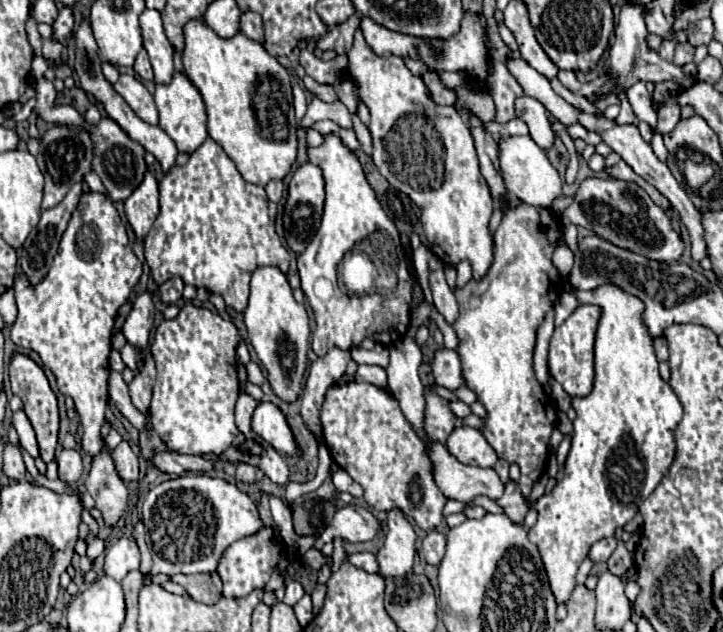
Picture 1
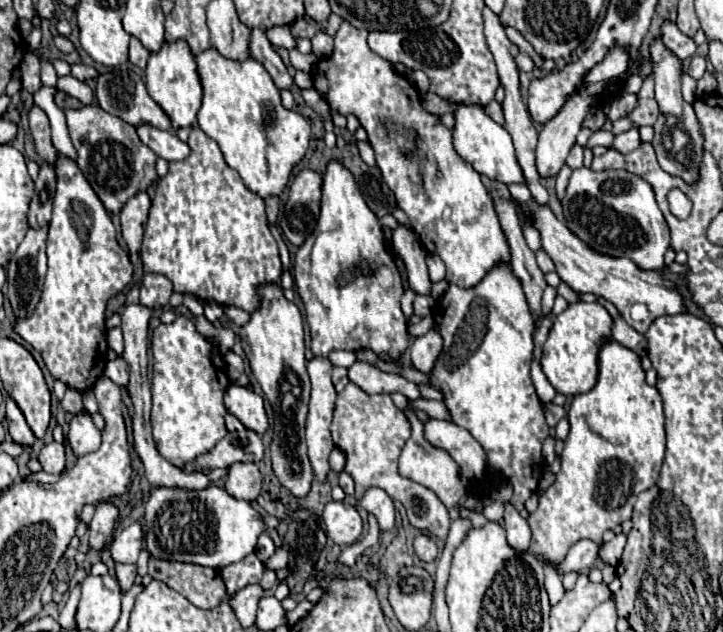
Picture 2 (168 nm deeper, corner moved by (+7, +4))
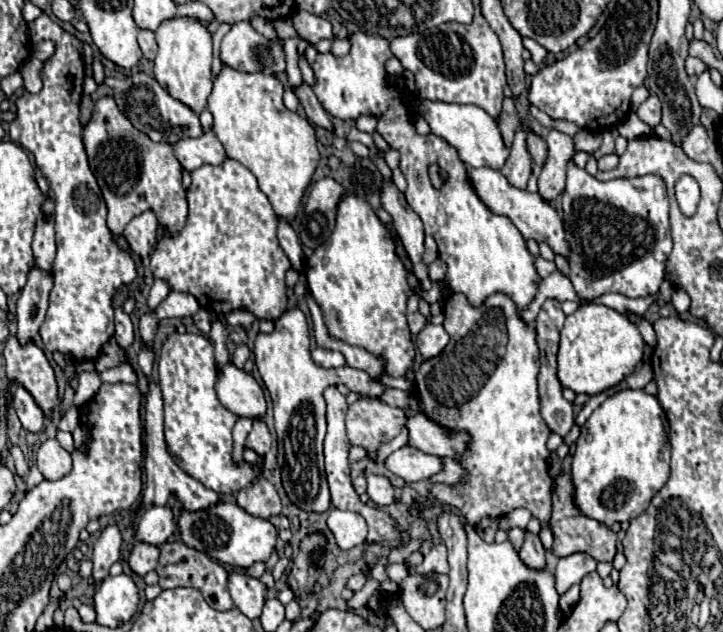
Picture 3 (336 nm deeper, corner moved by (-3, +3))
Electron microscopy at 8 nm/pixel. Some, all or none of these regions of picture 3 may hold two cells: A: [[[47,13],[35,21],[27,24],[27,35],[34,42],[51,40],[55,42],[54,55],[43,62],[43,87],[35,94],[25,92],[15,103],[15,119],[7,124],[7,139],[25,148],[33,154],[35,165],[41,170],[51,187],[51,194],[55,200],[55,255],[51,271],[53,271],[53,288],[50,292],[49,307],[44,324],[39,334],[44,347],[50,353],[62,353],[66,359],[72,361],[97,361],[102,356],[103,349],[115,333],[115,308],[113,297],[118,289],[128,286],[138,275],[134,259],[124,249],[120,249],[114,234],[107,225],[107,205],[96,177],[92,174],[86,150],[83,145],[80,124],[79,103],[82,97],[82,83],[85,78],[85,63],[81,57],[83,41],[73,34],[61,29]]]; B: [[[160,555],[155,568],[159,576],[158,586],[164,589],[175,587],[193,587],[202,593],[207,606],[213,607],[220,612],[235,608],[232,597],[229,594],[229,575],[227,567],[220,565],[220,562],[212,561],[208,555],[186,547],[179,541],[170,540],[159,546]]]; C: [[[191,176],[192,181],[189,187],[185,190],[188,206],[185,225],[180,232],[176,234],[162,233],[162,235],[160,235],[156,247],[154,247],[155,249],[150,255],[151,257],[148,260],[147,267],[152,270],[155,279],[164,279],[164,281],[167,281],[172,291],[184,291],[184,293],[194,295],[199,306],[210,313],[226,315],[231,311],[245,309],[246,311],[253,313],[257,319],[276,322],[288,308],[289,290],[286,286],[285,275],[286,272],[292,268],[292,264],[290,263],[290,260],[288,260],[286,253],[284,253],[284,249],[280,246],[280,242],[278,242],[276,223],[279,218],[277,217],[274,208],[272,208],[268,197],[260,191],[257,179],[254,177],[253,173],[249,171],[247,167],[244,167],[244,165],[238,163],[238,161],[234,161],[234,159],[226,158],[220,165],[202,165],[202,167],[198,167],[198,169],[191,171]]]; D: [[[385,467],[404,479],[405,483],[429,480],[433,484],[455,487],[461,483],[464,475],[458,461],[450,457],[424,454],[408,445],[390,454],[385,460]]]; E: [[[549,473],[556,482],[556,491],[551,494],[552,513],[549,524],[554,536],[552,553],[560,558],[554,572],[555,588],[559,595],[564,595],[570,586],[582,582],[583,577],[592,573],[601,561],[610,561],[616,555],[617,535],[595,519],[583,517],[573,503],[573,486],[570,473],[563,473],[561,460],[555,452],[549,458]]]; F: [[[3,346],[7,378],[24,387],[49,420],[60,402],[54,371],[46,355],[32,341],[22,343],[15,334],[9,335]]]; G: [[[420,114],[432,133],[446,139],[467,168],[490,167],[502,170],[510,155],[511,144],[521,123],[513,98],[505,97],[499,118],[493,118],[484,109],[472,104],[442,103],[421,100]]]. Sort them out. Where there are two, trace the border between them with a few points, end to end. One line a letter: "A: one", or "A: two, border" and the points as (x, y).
A: one
B: one
C: one
D: two, border (441, 458), (443, 467), (439, 472), (427, 479)
E: two, border (560, 558), (572, 552), (582, 551), (590, 554), (598, 562)
F: one
G: two, border (498, 119), (498, 128), (503, 141), (510, 147)

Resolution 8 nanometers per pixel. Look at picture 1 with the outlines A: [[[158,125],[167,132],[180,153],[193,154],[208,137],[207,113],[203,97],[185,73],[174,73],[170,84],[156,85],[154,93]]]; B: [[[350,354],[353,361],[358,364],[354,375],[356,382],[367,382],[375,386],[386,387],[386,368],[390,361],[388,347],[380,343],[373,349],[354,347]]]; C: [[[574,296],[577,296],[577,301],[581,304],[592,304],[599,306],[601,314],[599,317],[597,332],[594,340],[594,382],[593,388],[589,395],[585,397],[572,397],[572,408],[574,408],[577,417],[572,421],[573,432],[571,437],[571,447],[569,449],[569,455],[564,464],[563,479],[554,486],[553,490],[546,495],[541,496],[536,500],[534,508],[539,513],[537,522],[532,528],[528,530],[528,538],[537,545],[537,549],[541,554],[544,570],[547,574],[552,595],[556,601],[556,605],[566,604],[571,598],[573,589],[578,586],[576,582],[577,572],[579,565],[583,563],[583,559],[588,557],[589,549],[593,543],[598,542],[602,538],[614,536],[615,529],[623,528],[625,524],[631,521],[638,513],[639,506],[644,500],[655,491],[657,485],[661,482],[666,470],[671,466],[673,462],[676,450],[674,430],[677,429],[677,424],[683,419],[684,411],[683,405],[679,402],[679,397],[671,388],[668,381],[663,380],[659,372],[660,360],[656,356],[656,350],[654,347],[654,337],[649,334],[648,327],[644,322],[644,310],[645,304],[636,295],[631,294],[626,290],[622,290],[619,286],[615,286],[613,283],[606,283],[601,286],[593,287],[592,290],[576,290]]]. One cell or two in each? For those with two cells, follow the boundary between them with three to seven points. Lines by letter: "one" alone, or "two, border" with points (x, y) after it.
A: one
B: two, border (358, 365), (361, 363), (376, 364), (385, 369)
C: one

